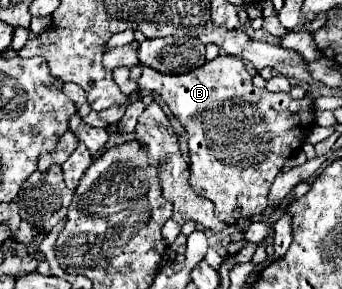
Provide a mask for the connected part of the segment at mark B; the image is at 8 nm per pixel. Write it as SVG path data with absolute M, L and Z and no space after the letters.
M219 55L185 75L163 75L151 67L143 67L139 89L161 95L185 127L191 157L191 187L199 197L213 201L215 215L227 223L235 223L235 213L253 217L267 207L273 179L285 161L297 155L315 123L313 93L295 101L289 93L259 89L253 85L243 61L231 55Z

